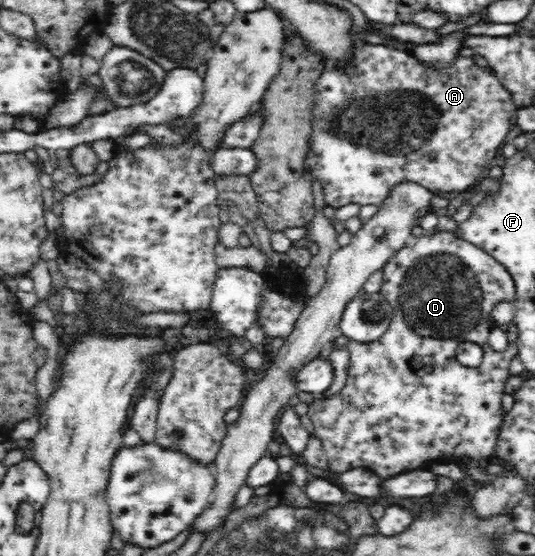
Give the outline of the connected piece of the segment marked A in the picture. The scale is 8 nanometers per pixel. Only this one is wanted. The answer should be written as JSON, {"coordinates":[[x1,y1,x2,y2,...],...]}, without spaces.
{"coordinates":[[357,38,356,44,356,69,350,73,339,74,338,71,323,71,314,88,314,104,311,111,311,139,309,139,309,151,306,158,306,171,311,176,311,181,317,179,323,188,324,203,328,211,338,207,358,203,359,205,377,205,388,196,389,190,399,182,417,182,432,192,451,192,473,189,474,186,486,174,494,164,494,158,509,135,511,117,515,117,512,111,517,110,509,91,501,86,497,76,489,67,483,69,477,66,472,58,460,56,450,67,445,69,431,69,425,64,413,58,407,51,398,51,385,45,371,45]]}

